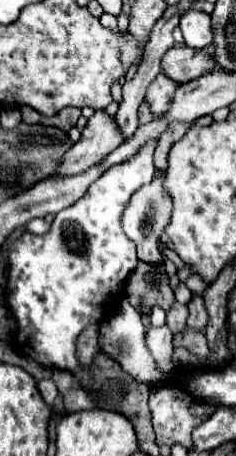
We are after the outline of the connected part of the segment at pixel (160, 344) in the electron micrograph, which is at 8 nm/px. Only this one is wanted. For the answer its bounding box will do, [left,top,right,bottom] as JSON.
[147,326,173,374]

